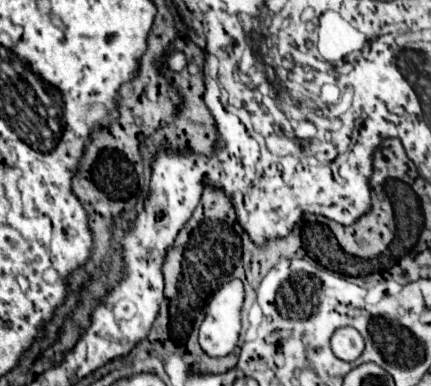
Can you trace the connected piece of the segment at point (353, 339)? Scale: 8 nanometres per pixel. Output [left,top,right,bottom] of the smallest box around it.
[330,326,364,362]

